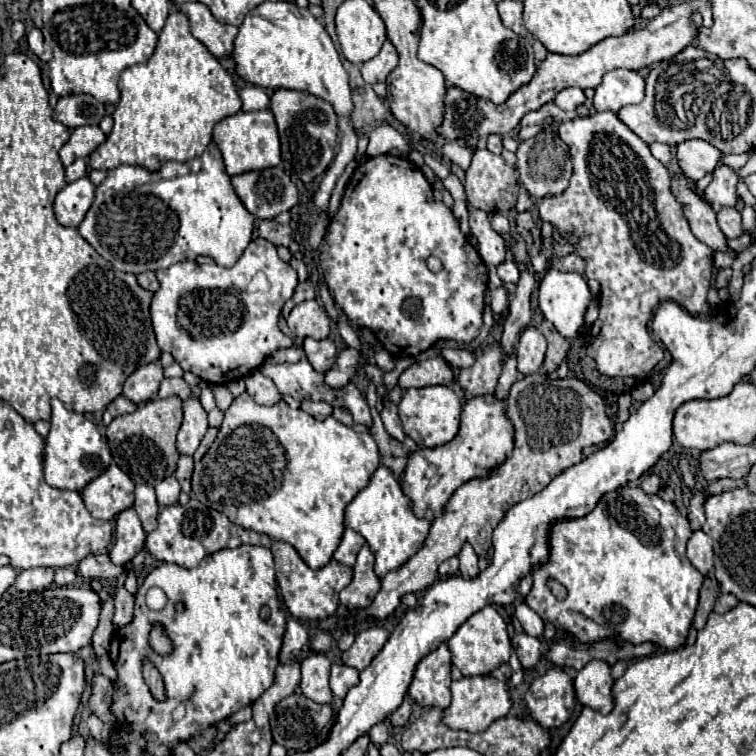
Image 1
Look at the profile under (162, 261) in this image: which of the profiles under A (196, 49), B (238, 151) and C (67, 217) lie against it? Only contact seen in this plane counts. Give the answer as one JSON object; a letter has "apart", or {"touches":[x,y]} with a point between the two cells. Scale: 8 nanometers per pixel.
{"A":{"touches":[162,163]},"B":{"touches":[222,158]},"C":{"touches":[89,207]}}

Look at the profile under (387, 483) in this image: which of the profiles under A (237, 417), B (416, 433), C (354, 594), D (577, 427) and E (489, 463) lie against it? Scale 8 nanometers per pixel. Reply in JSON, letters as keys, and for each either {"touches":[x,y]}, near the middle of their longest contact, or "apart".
{"A":{"touches":[357,493]},"B":"apart","C":{"touches":[374,561]},"D":{"touches":[412,555]},"E":{"touches":[411,503]}}

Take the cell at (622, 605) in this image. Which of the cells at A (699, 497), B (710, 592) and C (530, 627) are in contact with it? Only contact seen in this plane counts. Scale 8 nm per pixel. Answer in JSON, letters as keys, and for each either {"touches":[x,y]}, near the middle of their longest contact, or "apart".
{"A":{"touches":[689,523]},"B":{"touches":[698,600]},"C":{"touches":[534,610]}}

